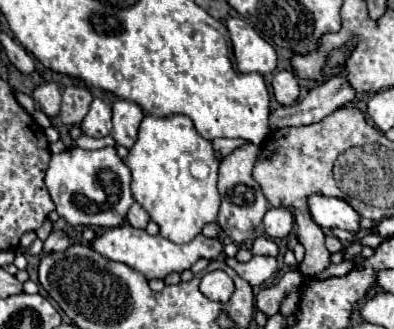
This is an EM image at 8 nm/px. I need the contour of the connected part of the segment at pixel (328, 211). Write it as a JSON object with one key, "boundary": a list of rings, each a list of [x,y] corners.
{"boundary":[[[310,194],[308,196],[308,212],[312,220],[322,228],[344,228],[348,232],[358,232],[360,216],[356,210],[342,198],[324,196],[324,194]]]}

